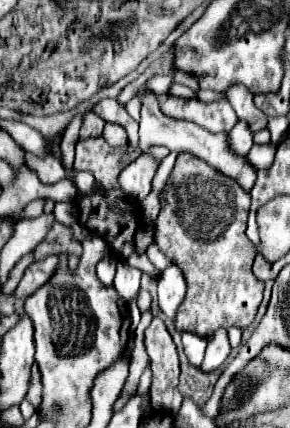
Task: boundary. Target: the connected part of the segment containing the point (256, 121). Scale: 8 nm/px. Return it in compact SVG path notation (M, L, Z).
M232 86L226 90L226 98L232 104L232 108L236 110L240 120L246 120L250 124L250 130L256 132L260 128L266 126L268 118L262 114L262 110L258 110L254 106L254 94L250 90L246 90L246 86Z

